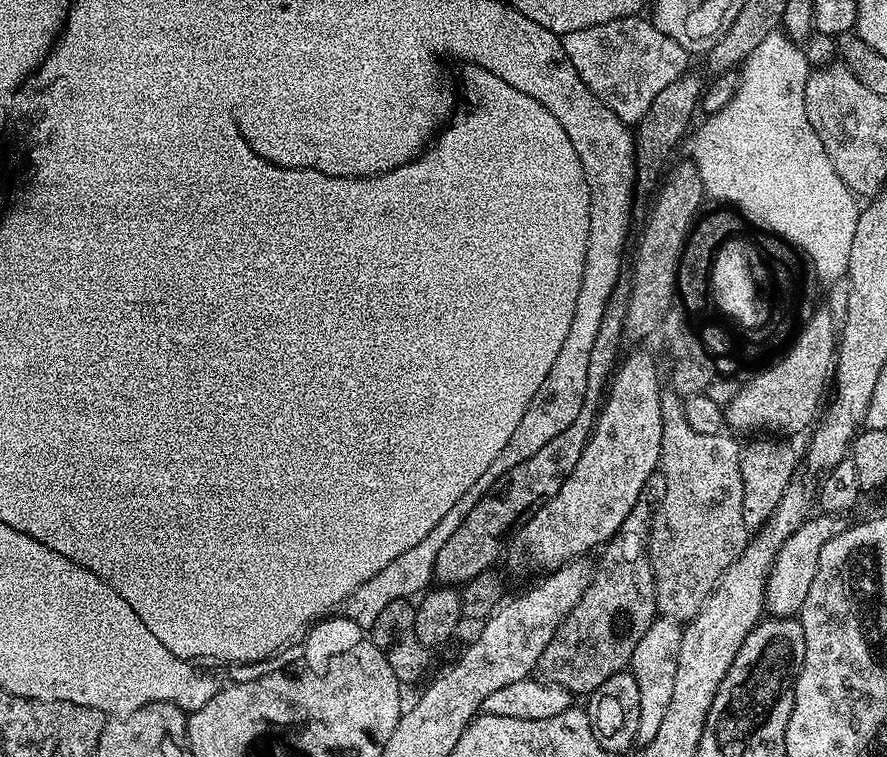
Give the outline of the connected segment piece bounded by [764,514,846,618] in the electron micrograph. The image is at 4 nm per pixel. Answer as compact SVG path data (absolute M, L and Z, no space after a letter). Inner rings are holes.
M814 516L799 524L776 552L768 580L764 584L764 606L769 617L795 617L799 613L801 606L806 602L806 594L810 594L810 586L814 586L814 574L818 574L818 558L822 546L826 546L830 538L843 532L846 527L845 521L839 516Z

